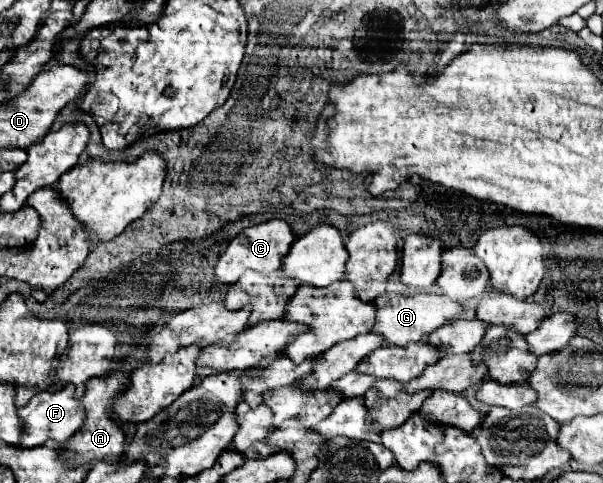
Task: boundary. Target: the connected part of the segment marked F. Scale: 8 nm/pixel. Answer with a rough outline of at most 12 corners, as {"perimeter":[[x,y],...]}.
{"perimeter":[[68,385],[34,395],[18,415],[20,447],[66,443],[84,423]]}

